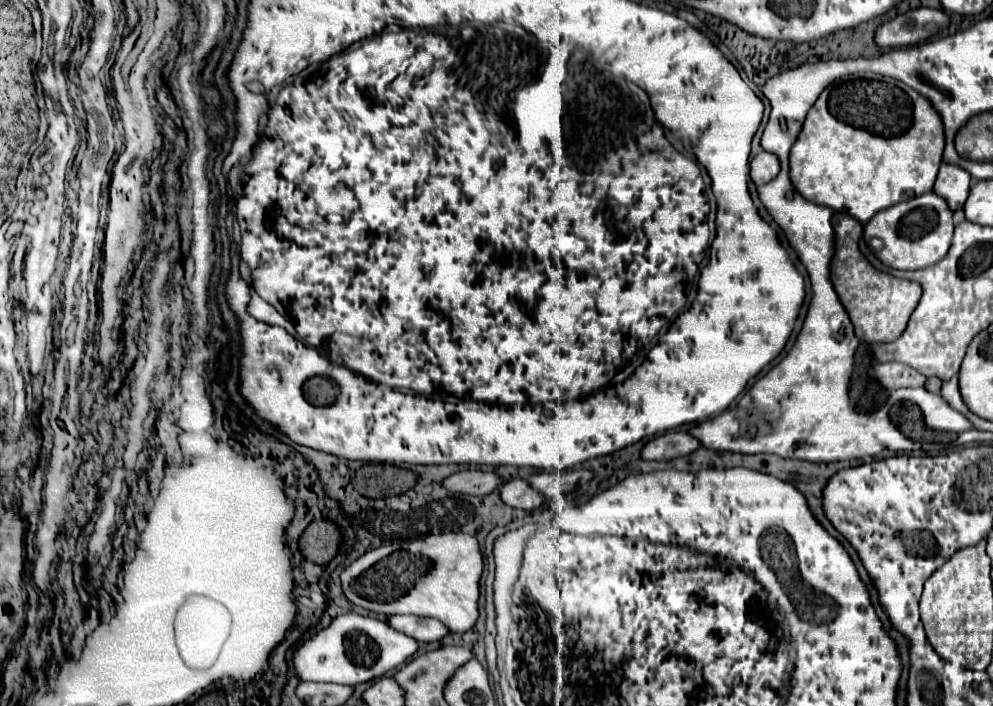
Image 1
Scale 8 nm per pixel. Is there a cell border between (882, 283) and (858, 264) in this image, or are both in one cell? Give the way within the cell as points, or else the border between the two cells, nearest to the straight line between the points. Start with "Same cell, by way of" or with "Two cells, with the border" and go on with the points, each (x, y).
Same cell, by way of (870, 273)

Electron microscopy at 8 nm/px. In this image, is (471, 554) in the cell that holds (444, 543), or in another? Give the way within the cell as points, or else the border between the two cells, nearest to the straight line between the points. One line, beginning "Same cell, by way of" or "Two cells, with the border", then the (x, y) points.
Same cell, by way of (458, 544)

